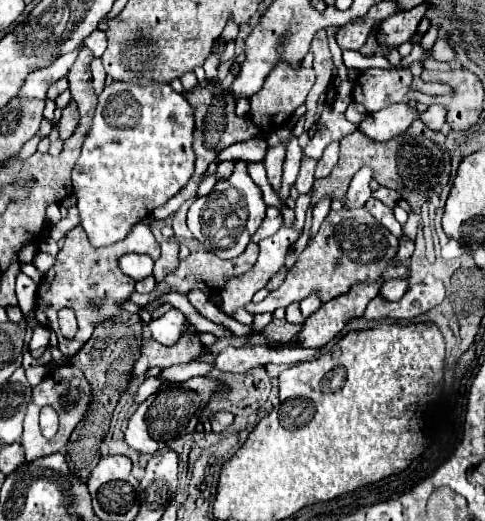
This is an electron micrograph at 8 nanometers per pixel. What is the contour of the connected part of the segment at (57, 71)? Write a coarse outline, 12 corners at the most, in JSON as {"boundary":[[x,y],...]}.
{"boundary":[[79,51],[27,75],[17,97],[45,99],[47,89],[65,77]]}

